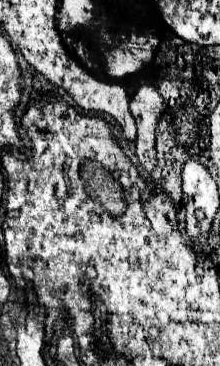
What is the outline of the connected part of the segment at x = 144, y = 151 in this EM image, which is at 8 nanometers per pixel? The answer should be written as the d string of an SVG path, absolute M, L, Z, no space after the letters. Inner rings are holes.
M143 84L139 86L139 90L135 92L131 104L131 114L137 122L137 142L135 142L135 154L143 166L145 172L153 172L157 166L157 158L155 158L155 126L161 118L161 110L163 110L163 100L159 96L159 92L149 86Z

